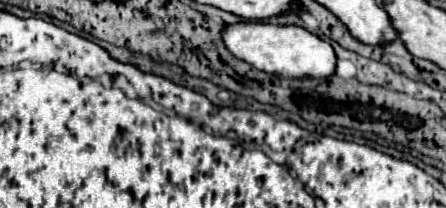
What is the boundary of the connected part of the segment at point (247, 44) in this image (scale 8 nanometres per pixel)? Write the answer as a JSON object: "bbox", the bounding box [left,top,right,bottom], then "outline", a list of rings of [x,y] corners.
{"bbox":[223,22,337,80],"outline":[[[239,22],[223,30],[223,42],[233,56],[269,74],[285,78],[317,78],[317,80],[327,80],[329,76],[335,74],[337,56],[333,52],[333,46],[299,26]]]}

